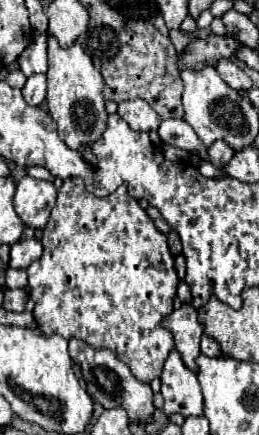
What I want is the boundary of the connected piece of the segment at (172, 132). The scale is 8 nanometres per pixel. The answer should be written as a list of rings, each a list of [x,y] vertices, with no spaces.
[[[162,120],[158,134],[160,134],[162,142],[182,148],[182,150],[188,150],[188,152],[198,152],[204,160],[208,160],[206,146],[202,144],[202,140],[196,136],[196,132],[184,120]]]

